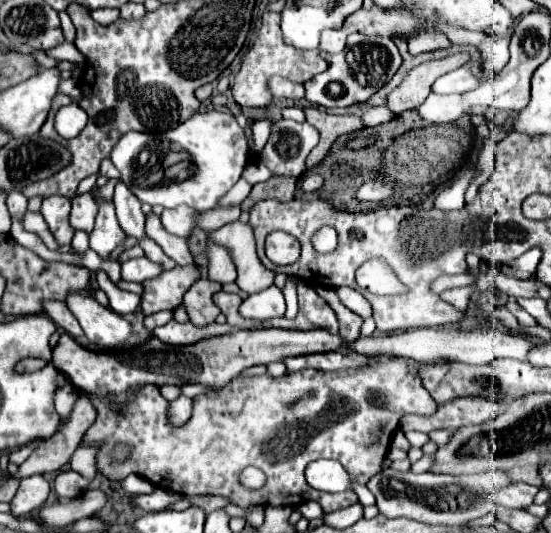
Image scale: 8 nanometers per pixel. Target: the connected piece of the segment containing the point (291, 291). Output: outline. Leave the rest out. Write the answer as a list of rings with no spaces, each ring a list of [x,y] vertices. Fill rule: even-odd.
[[[289,275],[287,283],[283,287],[283,295],[287,301],[287,313],[285,313],[287,319],[293,319],[297,315],[297,287],[295,285],[297,285],[297,277]]]

